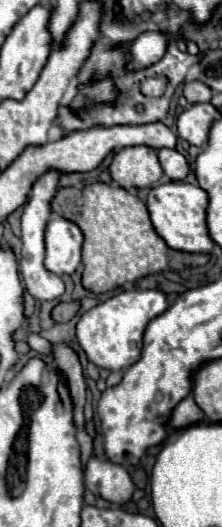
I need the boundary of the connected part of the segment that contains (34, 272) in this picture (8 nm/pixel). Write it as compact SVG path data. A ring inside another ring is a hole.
M47 170L43 172L33 188L31 188L31 196L29 196L29 202L23 210L23 216L21 216L21 240L23 240L23 250L21 250L21 276L23 276L23 282L25 282L25 288L27 292L35 298L35 300L55 300L59 298L63 292L65 292L65 286L61 282L61 278L49 270L45 270L43 266L43 258L45 258L45 244L43 244L43 232L45 232L45 224L47 224L47 218L51 214L51 208L49 208L49 202L57 190L57 184L59 184L59 176L61 172L59 170Z

